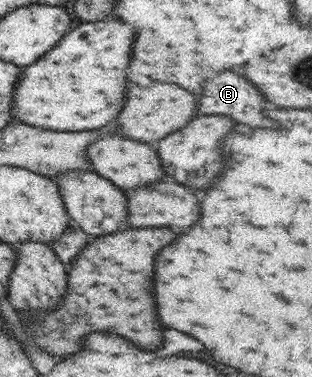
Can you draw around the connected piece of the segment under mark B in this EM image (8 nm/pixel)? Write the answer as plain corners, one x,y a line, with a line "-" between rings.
216,72
208,76
204,96
198,106
198,115
226,115
237,123
246,124
254,129
257,128
278,128
278,122
266,118
262,112
271,106
267,96
252,84
244,76
234,72

